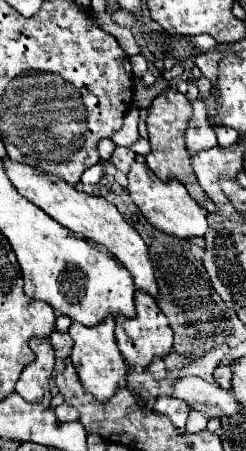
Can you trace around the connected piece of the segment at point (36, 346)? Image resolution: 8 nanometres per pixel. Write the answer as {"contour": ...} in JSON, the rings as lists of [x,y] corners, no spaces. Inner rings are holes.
{"contour":[[[32,338],[28,342],[36,358],[22,370],[16,392],[32,404],[50,404],[50,376],[54,370],[54,346],[48,338]]]}

